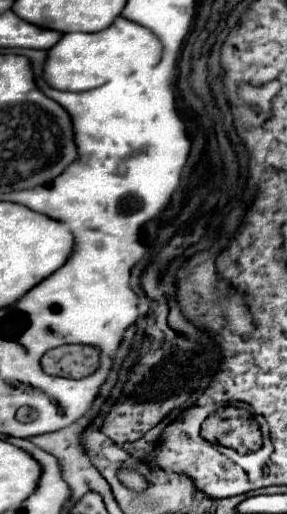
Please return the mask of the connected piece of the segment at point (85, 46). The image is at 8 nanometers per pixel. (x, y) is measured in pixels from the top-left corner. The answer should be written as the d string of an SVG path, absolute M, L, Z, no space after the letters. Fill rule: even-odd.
M118 17L114 25L98 33L66 33L58 45L48 51L44 77L50 87L60 91L90 91L116 75L130 75L144 67L158 65L162 57L160 39L146 27Z

